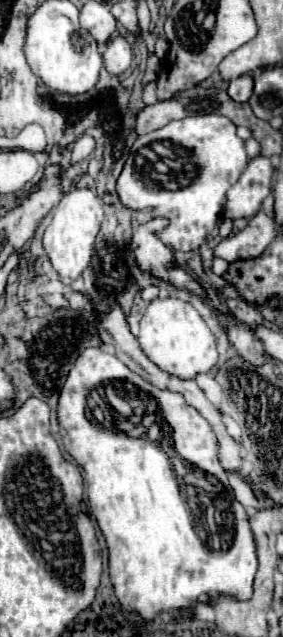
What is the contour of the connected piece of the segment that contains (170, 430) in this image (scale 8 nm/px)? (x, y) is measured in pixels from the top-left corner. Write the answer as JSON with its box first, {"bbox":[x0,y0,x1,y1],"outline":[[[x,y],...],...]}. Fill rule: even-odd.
{"bbox":[58,347,258,621],"outline":[[[92,347],[86,348],[80,352],[74,367],[70,369],[68,373],[68,379],[62,387],[62,393],[60,393],[60,401],[58,401],[58,423],[60,423],[60,429],[64,433],[62,441],[64,441],[64,449],[66,453],[84,469],[84,481],[86,481],[86,491],[88,491],[88,503],[90,503],[90,513],[96,517],[96,523],[98,527],[102,529],[104,537],[106,537],[106,545],[108,546],[108,569],[109,576],[112,579],[112,587],[114,587],[114,593],[116,593],[116,599],[120,603],[122,609],[126,611],[134,611],[138,613],[144,621],[154,621],[160,613],[176,613],[176,611],[188,611],[192,613],[194,607],[198,603],[206,603],[210,599],[210,595],[230,595],[238,601],[246,601],[252,597],[252,583],[254,583],[254,577],[256,577],[256,571],[258,571],[258,559],[256,559],[256,541],[254,541],[254,535],[252,535],[252,529],[250,529],[250,523],[248,523],[248,515],[246,515],[246,509],[242,507],[242,503],[236,501],[234,497],[234,491],[228,483],[228,475],[224,471],[224,467],[220,465],[220,459],[218,459],[218,443],[216,443],[216,435],[212,435],[212,427],[210,423],[194,409],[190,407],[184,397],[180,393],[172,393],[172,391],[164,391],[164,389],[158,389],[154,387],[152,383],[148,383],[146,379],[142,379],[140,375],[136,375],[134,371],[130,371],[122,361],[118,361],[114,355],[102,351],[102,349],[95,349]],[[94,379],[126,379],[130,383],[134,383],[136,387],[140,387],[142,391],[150,393],[156,403],[158,403],[158,409],[160,409],[160,433],[158,433],[158,441],[148,441],[144,437],[128,437],[124,435],[122,431],[110,431],[110,429],[104,429],[104,427],[96,427],[88,421],[86,417],[86,397],[88,393],[94,389]]]}

